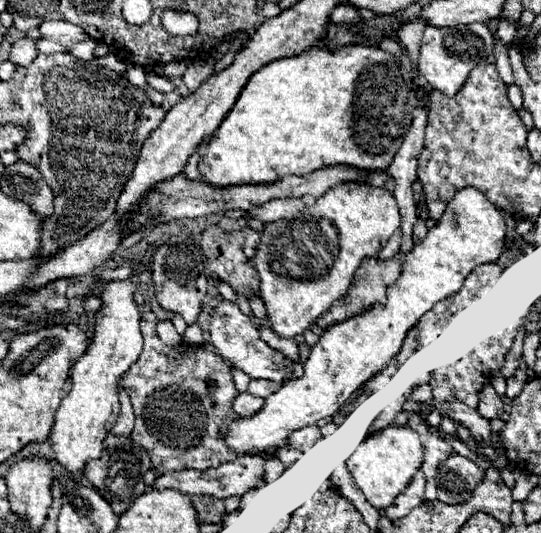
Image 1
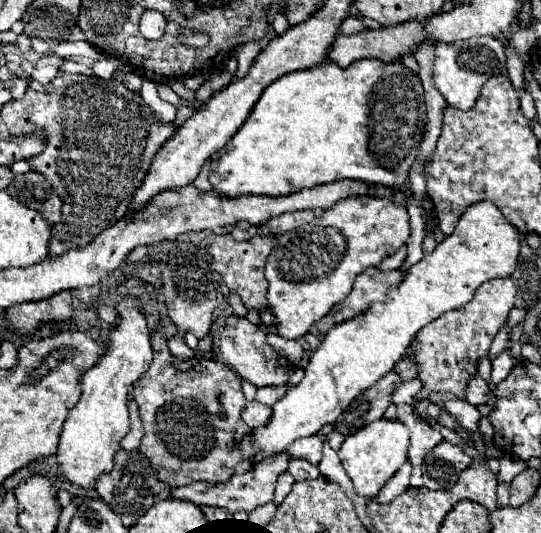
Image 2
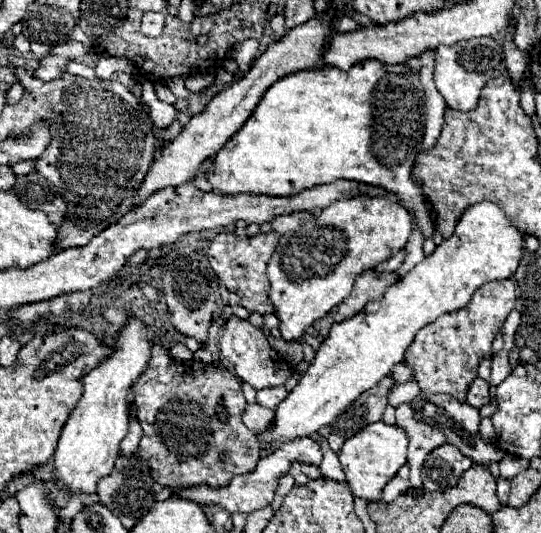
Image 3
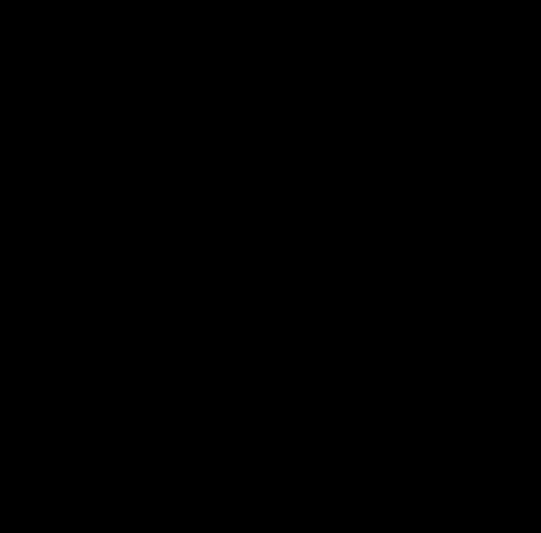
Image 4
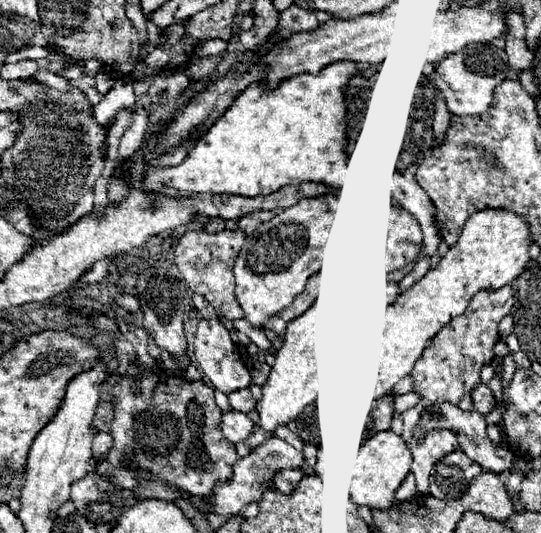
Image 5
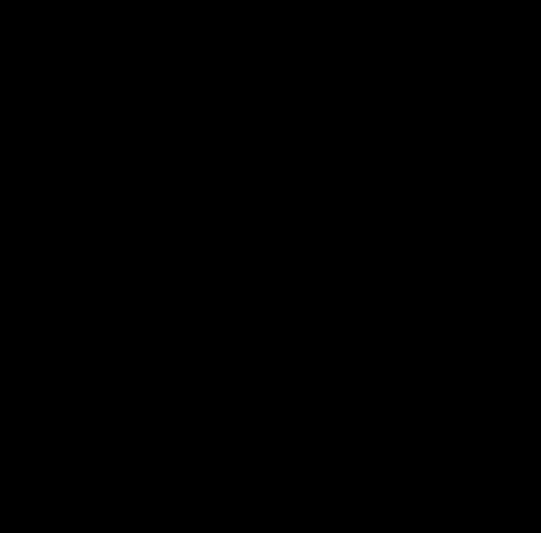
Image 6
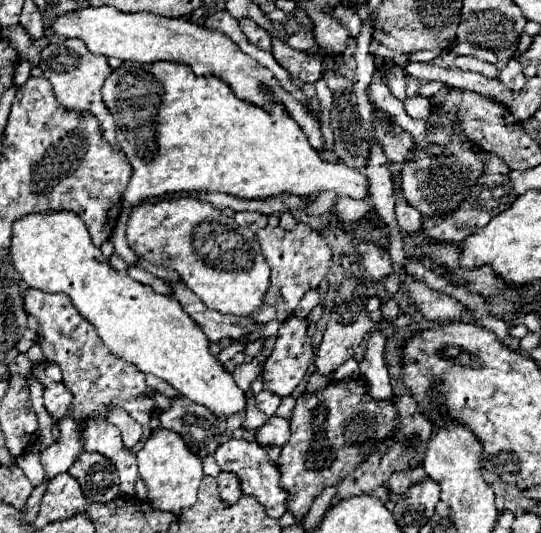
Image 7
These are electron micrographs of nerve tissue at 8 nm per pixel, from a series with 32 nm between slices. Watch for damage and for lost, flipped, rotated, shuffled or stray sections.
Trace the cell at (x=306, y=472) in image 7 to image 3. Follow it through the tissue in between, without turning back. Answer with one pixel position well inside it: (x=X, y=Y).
(x=195, y=436)

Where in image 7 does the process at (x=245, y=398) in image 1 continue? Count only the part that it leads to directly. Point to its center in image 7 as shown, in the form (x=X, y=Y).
(x=275, y=431)

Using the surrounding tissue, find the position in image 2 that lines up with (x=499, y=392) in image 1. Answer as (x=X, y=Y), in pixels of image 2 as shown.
(x=485, y=377)

